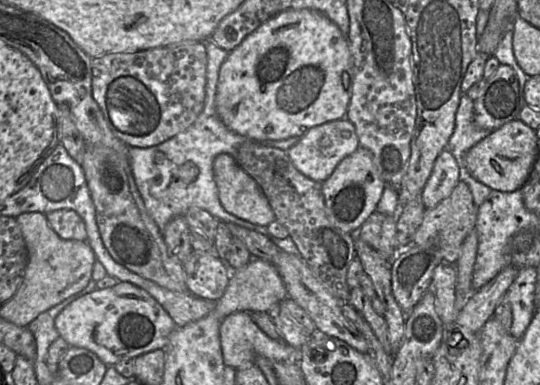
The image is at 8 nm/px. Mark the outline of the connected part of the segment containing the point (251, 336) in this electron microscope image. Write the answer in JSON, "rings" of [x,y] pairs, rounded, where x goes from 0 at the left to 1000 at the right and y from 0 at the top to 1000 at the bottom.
{"rings":[[[441,808],[419,821],[407,842],[407,888],[417,951],[446,958],[472,945],[478,927],[494,930],[502,940],[559,938],[557,906],[544,904],[526,883],[515,886],[498,878],[467,831],[461,810]]]}

